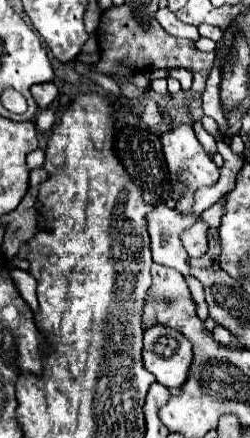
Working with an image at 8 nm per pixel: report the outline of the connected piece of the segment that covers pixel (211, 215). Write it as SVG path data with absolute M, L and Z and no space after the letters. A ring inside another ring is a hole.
M223 199L219 203L215 203L213 207L205 209L205 213L201 213L201 219L209 225L209 227L219 227L221 225L221 215L223 215Z

